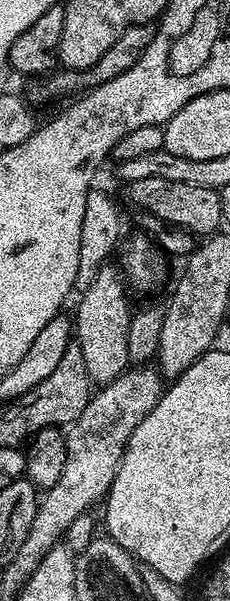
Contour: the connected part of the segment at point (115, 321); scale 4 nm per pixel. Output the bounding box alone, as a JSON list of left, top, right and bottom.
[74,265,134,384]

